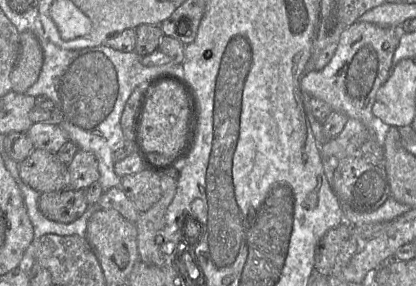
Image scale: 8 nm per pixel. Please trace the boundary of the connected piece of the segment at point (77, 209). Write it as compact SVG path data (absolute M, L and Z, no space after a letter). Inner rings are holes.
M64 188L40 194L38 207L48 219L69 224L85 212L89 203L85 189Z

